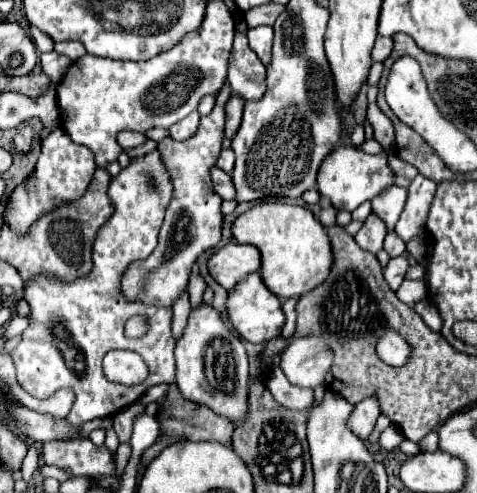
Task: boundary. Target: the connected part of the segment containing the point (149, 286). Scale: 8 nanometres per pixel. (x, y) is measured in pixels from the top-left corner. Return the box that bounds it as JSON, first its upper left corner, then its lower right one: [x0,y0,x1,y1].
[121,85,229,307]

